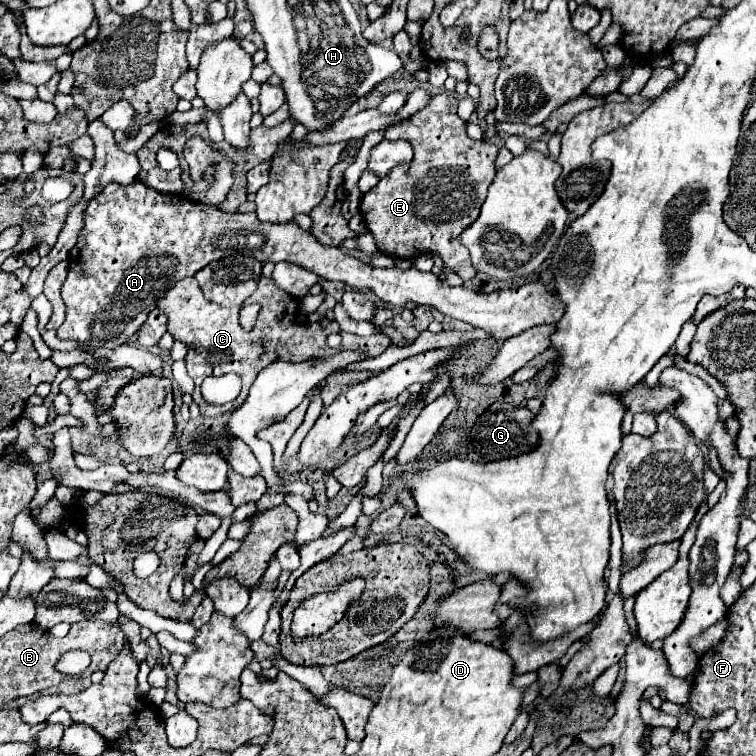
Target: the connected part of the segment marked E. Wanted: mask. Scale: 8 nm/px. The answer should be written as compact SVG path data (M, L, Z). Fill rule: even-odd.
M449 93L433 95L421 111L385 131L387 139L407 139L415 149L415 157L411 163L398 165L383 179L379 179L379 183L363 195L359 211L363 215L365 227L373 233L377 249L381 253L401 259L413 259L431 251L443 259L447 269L455 271L461 279L467 281L475 277L475 269L469 261L469 251L459 241L459 235L479 215L479 209L487 195L487 187L497 171L493 159L499 147L487 139L473 141L465 135L465 121L461 121L457 115L457 103L459 101Z

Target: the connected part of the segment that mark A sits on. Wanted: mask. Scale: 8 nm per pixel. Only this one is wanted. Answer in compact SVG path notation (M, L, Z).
M133 181L131 185L111 183L101 193L97 193L89 203L87 211L83 211L83 229L77 237L75 249L69 253L69 275L61 287L61 297L67 307L67 319L57 329L59 339L77 341L81 347L87 349L115 349L127 343L135 331L145 323L151 309L157 307L159 297L171 289L171 285L179 283L183 277L195 275L199 269L209 265L211 261L219 261L221 257L229 257L235 253L243 253L247 257L255 257L261 263L271 261L289 261L301 265L325 279L341 281L349 287L367 287L373 289L375 295L395 307L403 307L407 301L417 305L431 305L437 307L441 313L471 323L489 331L497 341L505 341L523 333L529 327L553 323L563 315L563 305L555 297L553 291L547 291L541 283L525 283L517 289L507 289L501 293L477 293L467 287L449 287L445 279L419 271L415 267L401 271L397 267L391 269L375 269L351 255L347 255L339 247L325 247L311 237L311 233L303 231L297 223L289 221L285 225L267 225L259 223L255 213L225 213L213 205L189 201L185 195L167 195L159 193L141 181Z

